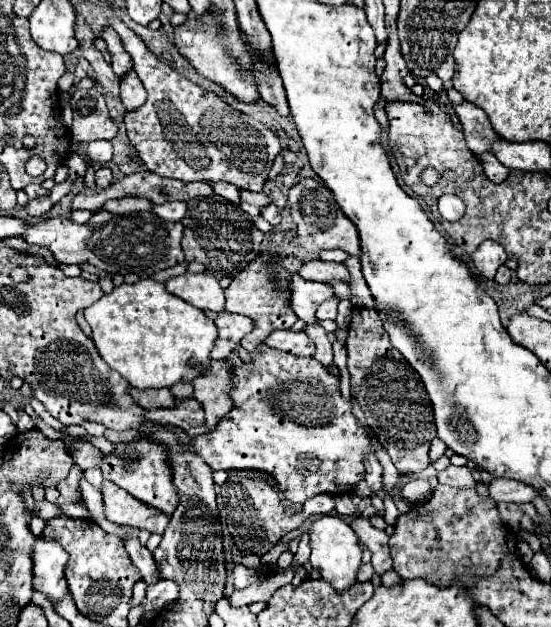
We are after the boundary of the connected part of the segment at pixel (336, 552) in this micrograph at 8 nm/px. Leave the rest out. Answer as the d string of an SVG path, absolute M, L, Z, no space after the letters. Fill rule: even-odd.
M324 515L316 519L310 527L310 565L322 573L322 579L332 583L336 591L350 589L356 583L356 571L360 569L362 549L358 545L356 533L350 529L346 519L336 515Z

